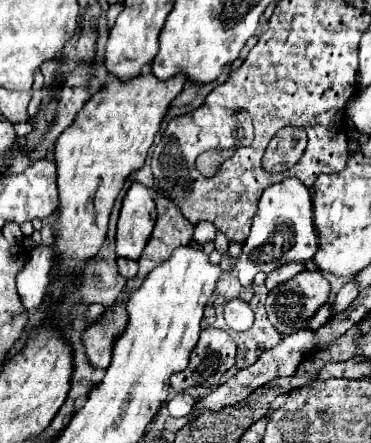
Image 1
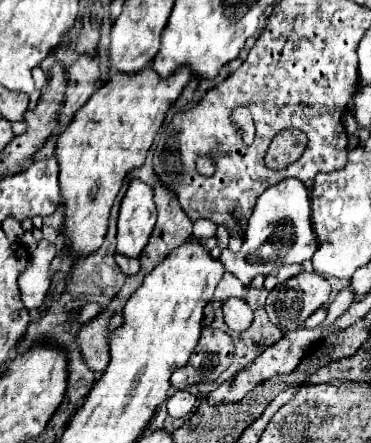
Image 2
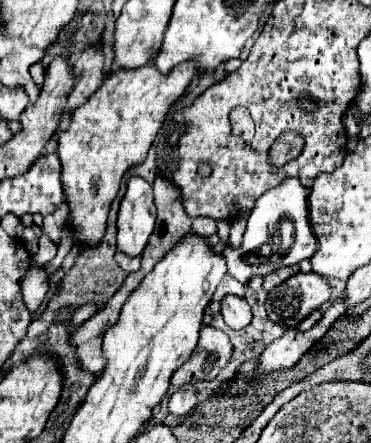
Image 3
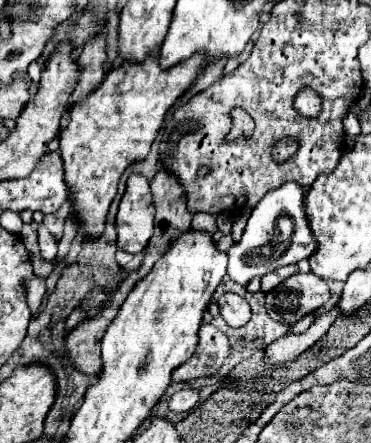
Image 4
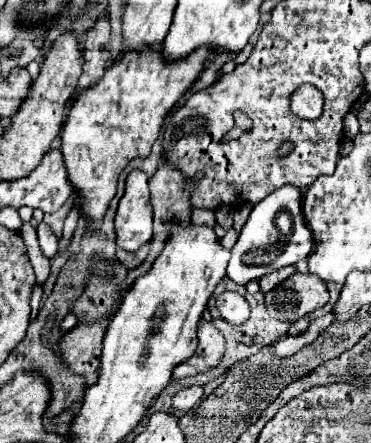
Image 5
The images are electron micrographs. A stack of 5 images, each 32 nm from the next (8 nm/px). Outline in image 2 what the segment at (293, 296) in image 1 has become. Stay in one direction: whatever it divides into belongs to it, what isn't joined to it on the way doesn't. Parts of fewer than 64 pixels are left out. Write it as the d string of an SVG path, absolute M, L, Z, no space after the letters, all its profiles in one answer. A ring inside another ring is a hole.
M300 272L266 298L266 312L282 332L298 330L330 298L330 282L316 272Z

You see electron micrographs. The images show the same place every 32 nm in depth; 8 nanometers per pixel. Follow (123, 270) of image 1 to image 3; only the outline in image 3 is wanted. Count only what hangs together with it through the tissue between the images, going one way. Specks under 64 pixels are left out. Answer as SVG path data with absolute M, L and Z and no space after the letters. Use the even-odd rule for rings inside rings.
M118 252L118 254L116 254L116 262L118 262L118 266L120 266L126 274L136 272L136 270L140 268L140 256L132 258L132 256L124 256L122 252Z

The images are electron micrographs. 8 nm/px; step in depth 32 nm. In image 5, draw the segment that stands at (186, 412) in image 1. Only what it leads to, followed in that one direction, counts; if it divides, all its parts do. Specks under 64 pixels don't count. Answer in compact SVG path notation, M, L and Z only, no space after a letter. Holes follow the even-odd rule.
M190 386L190 388L184 388L180 392L174 394L172 398L172 408L174 410L190 410L194 408L202 398L202 386Z

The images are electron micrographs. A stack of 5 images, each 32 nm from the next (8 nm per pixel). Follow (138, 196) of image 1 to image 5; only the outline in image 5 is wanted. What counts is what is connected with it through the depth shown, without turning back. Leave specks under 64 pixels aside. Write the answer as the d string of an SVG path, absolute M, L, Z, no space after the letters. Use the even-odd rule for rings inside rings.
M140 170L130 172L126 178L126 192L116 212L118 248L126 252L140 250L152 238L152 204L148 192L148 176Z

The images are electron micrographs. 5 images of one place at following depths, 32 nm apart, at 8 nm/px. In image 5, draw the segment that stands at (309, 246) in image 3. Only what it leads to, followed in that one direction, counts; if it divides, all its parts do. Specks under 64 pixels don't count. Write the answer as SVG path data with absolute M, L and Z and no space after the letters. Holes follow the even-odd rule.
M286 184L284 188L278 188L278 190L270 192L250 212L250 218L244 224L238 242L230 250L228 278L234 280L236 284L248 284L250 280L262 278L264 274L268 274L272 270L278 270L282 266L290 266L290 264L296 264L298 260L308 258L312 248L314 248L314 238L312 238L312 232L310 232L310 228L304 220L304 214L302 214L302 192L300 192L298 186ZM280 212L286 212L292 220L292 232L290 232L286 242L280 242L282 232L276 226L276 216Z

